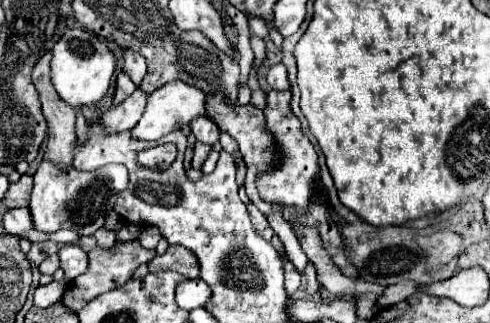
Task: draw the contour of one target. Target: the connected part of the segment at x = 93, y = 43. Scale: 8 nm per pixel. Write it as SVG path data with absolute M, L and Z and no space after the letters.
M71 28L55 44L55 56L51 60L51 80L57 94L71 106L87 106L99 102L107 94L115 70L115 54L105 42L95 40L93 32L87 32L83 28Z

